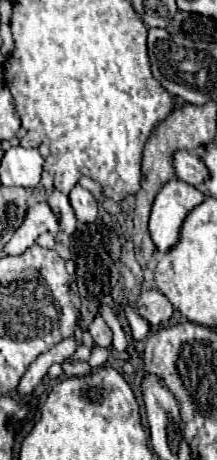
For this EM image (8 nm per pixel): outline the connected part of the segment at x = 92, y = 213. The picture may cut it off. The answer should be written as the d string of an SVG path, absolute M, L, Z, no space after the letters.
M76 184L70 192L70 204L76 212L76 218L80 222L94 222L96 214L98 214L98 202L94 200L94 196L82 188L80 184Z

